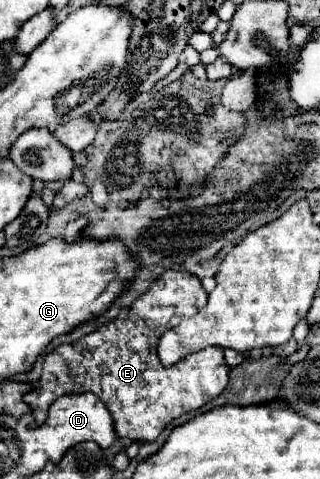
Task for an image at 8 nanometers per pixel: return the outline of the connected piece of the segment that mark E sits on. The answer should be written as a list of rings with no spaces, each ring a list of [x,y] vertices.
[[[165,271],[163,277],[159,277],[147,293],[143,293],[127,311],[127,317],[119,317],[107,325],[101,325],[97,331],[81,337],[81,341],[71,343],[71,345],[61,345],[53,353],[45,357],[43,363],[43,373],[39,379],[39,389],[37,389],[37,409],[35,415],[37,419],[43,419],[47,415],[49,405],[53,403],[53,389],[67,389],[67,393],[95,393],[105,407],[109,409],[115,425],[117,437],[127,437],[137,443],[153,443],[159,433],[177,417],[199,409],[207,401],[215,399],[217,395],[223,393],[227,387],[229,379],[229,367],[223,359],[223,349],[221,347],[207,347],[199,353],[193,353],[191,357],[181,359],[173,367],[163,367],[157,359],[157,341],[159,337],[179,325],[183,317],[195,315],[203,305],[207,303],[207,293],[201,287],[201,281],[195,275],[183,273],[183,271]]]

